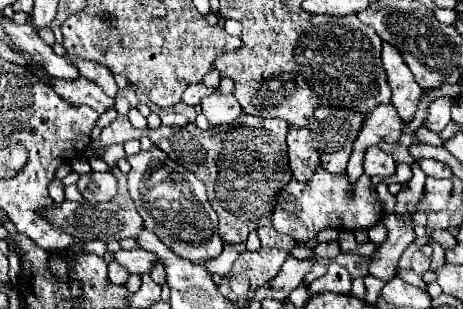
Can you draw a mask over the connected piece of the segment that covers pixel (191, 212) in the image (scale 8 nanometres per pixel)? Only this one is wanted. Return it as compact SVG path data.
M156 145L150 151L140 151L128 157L128 163L132 165L128 173L128 191L146 229L154 231L168 249L192 263L204 263L218 257L224 245L218 237L218 217L208 203L206 187L194 177L194 173L178 165Z

